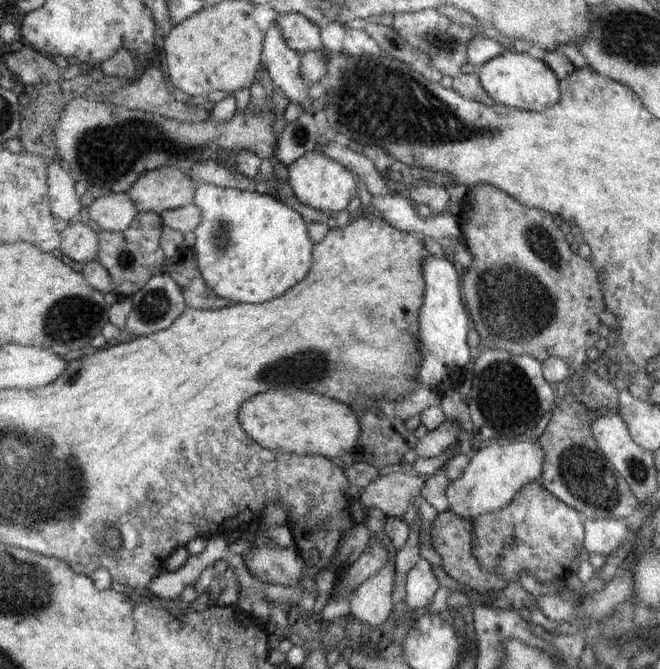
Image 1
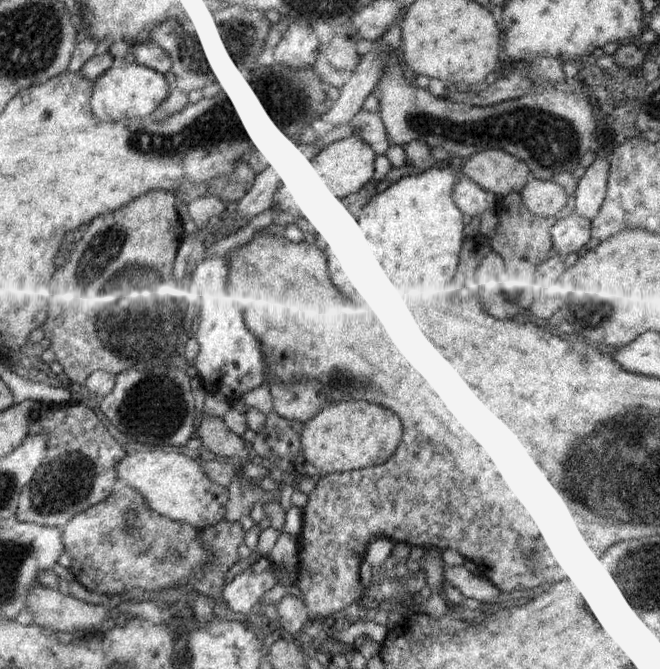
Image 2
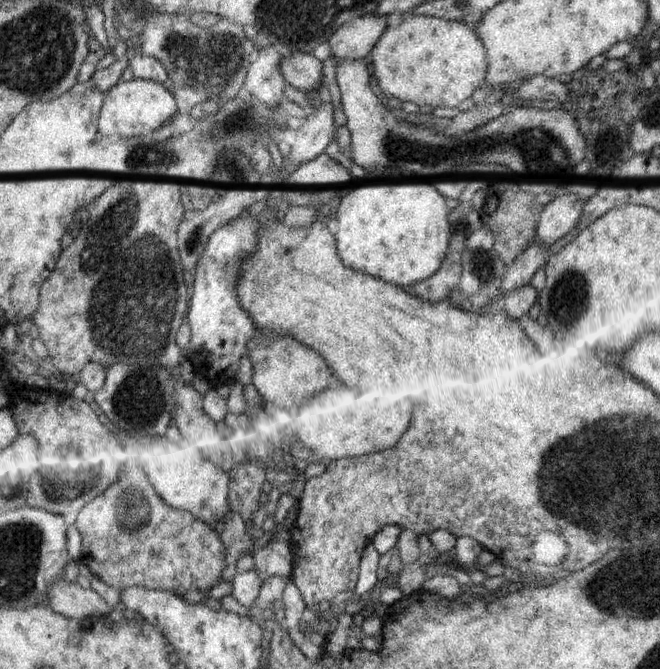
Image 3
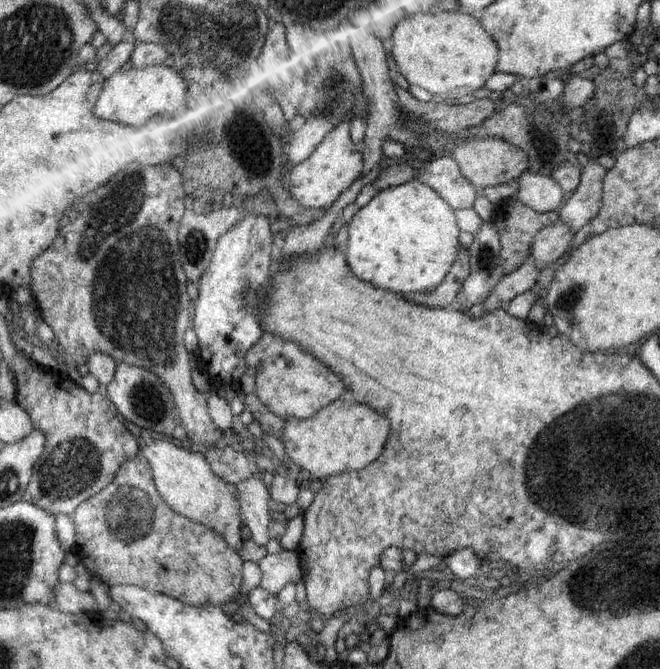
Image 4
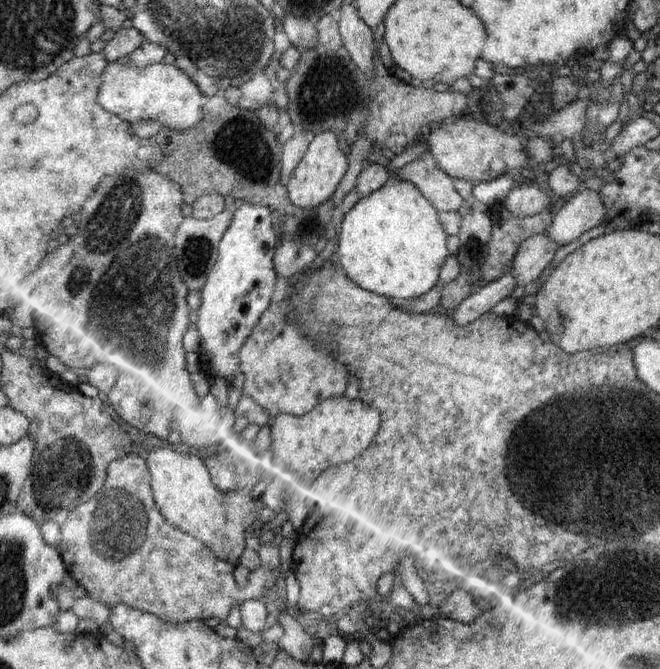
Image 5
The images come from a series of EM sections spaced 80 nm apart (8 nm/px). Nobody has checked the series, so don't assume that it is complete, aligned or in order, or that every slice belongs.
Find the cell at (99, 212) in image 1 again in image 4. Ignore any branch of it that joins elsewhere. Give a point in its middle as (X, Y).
(539, 191)

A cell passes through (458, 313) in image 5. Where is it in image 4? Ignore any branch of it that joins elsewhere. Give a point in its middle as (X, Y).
(524, 280)

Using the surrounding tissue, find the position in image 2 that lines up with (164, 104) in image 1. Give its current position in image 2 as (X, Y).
(501, 90)

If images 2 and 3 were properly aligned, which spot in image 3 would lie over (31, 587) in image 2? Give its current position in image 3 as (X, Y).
(46, 573)

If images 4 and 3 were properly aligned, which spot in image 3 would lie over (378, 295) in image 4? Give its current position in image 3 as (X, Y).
(370, 287)

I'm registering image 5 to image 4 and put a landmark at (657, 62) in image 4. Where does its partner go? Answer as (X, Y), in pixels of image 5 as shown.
(648, 60)

